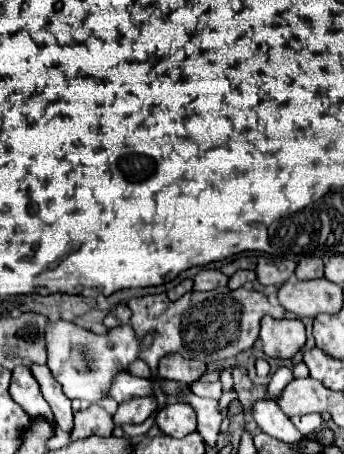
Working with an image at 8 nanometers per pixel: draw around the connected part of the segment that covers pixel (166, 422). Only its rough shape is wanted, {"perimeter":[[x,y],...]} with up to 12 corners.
{"perimeter":[[175,402],[157,412],[155,424],[171,438],[197,430],[191,406]]}

